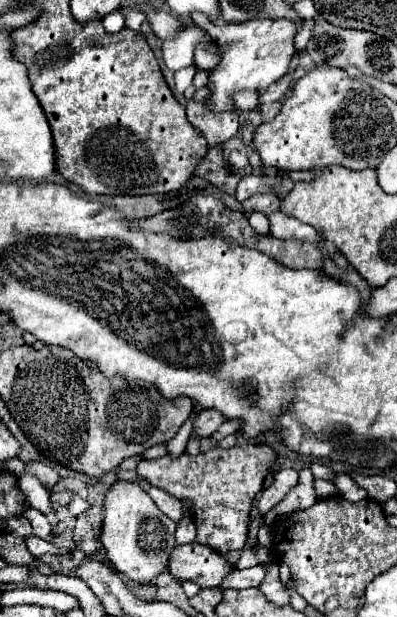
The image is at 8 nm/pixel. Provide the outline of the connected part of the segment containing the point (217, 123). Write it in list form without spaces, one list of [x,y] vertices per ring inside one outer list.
[[[188,100],[186,104],[188,122],[198,128],[204,138],[208,140],[208,146],[216,146],[238,132],[238,114],[236,112],[210,112],[206,102]]]

